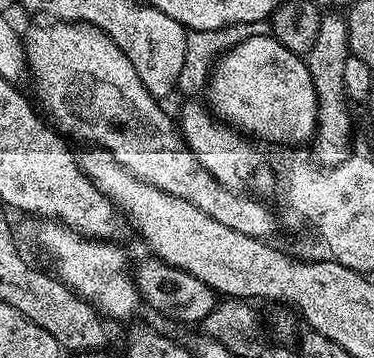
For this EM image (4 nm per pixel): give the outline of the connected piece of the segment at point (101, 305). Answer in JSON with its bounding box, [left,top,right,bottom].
[35,220,141,319]

